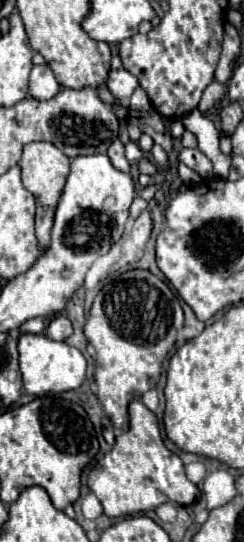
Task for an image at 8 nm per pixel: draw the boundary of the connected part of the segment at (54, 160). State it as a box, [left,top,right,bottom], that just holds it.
[19,143,69,249]

